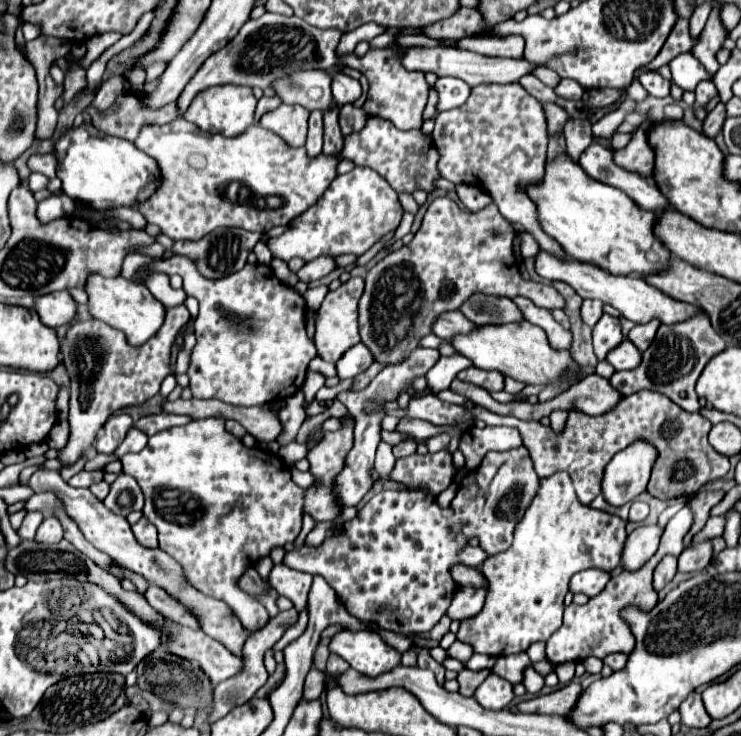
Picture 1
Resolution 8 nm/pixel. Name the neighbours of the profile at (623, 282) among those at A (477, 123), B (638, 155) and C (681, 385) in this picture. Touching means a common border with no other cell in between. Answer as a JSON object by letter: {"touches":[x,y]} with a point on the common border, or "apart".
{"A":{"touches":[550,251]},"B":"apart","C":{"touches":[679,321]}}

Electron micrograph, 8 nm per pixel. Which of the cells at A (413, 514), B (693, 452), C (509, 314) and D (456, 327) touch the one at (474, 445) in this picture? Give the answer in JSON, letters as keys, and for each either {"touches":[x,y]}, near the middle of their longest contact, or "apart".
{"A":"apart","B":{"touches":[509,426]},"C":"apart","D":"apart"}

